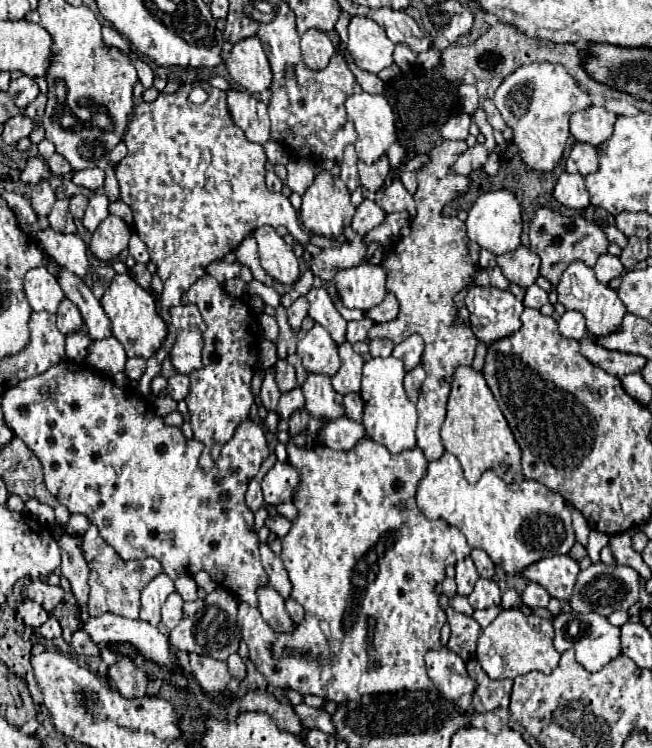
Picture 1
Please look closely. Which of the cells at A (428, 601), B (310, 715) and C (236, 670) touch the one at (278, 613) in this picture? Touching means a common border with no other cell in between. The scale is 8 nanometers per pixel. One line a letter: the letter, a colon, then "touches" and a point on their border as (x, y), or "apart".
A: touches (271, 626)
B: apart
C: apart

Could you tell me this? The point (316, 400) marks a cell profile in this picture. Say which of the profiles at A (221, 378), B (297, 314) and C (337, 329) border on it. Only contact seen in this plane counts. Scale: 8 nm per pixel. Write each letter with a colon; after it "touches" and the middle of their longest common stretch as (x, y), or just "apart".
A: apart
B: apart
C: apart

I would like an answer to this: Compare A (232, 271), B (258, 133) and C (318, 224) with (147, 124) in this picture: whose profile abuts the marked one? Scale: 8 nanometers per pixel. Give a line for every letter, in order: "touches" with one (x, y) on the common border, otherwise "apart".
A: touches (211, 263)
B: touches (238, 125)
C: touches (301, 224)

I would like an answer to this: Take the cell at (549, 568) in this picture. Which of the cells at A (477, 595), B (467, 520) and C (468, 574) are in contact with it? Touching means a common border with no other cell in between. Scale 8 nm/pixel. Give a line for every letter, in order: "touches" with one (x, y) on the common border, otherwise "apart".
A: apart
B: touches (542, 559)
C: apart

